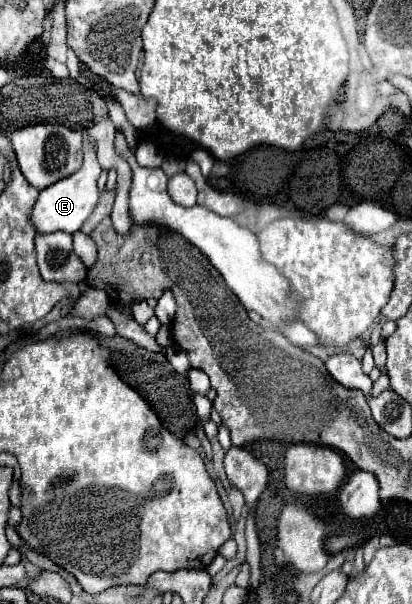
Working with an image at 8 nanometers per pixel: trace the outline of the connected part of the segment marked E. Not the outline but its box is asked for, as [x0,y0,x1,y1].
[31,136,101,234]

